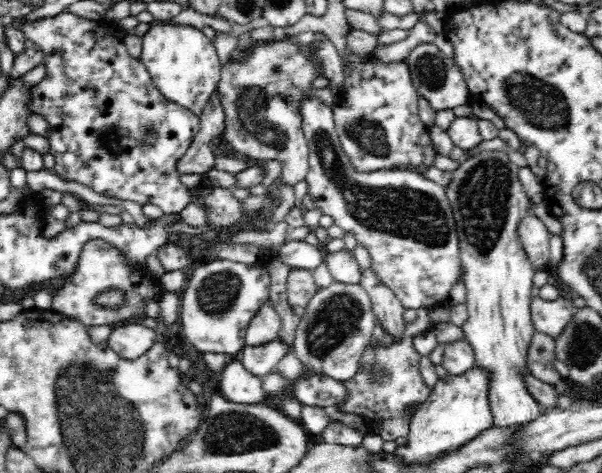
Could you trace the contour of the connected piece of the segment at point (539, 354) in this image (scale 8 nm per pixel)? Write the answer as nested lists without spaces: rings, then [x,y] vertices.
[[[535,330],[527,349],[527,371],[544,383],[553,386],[560,383],[561,375],[553,368],[556,359],[553,336]]]

